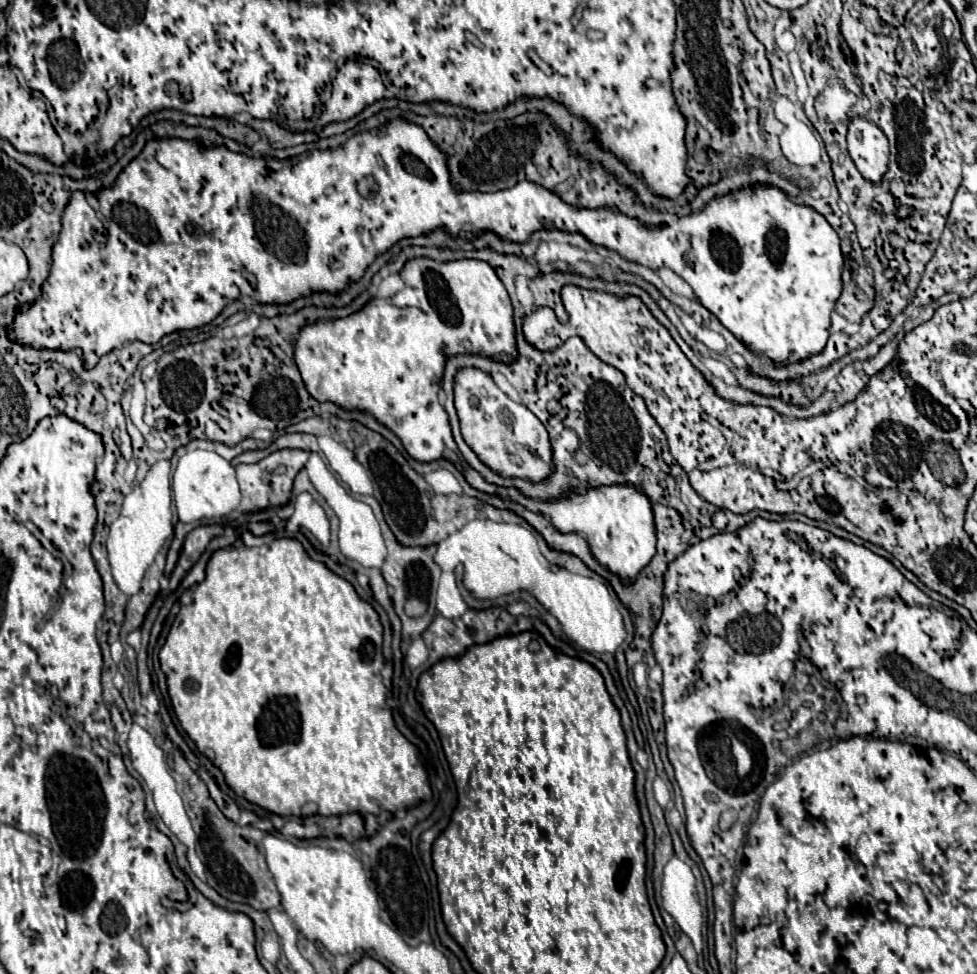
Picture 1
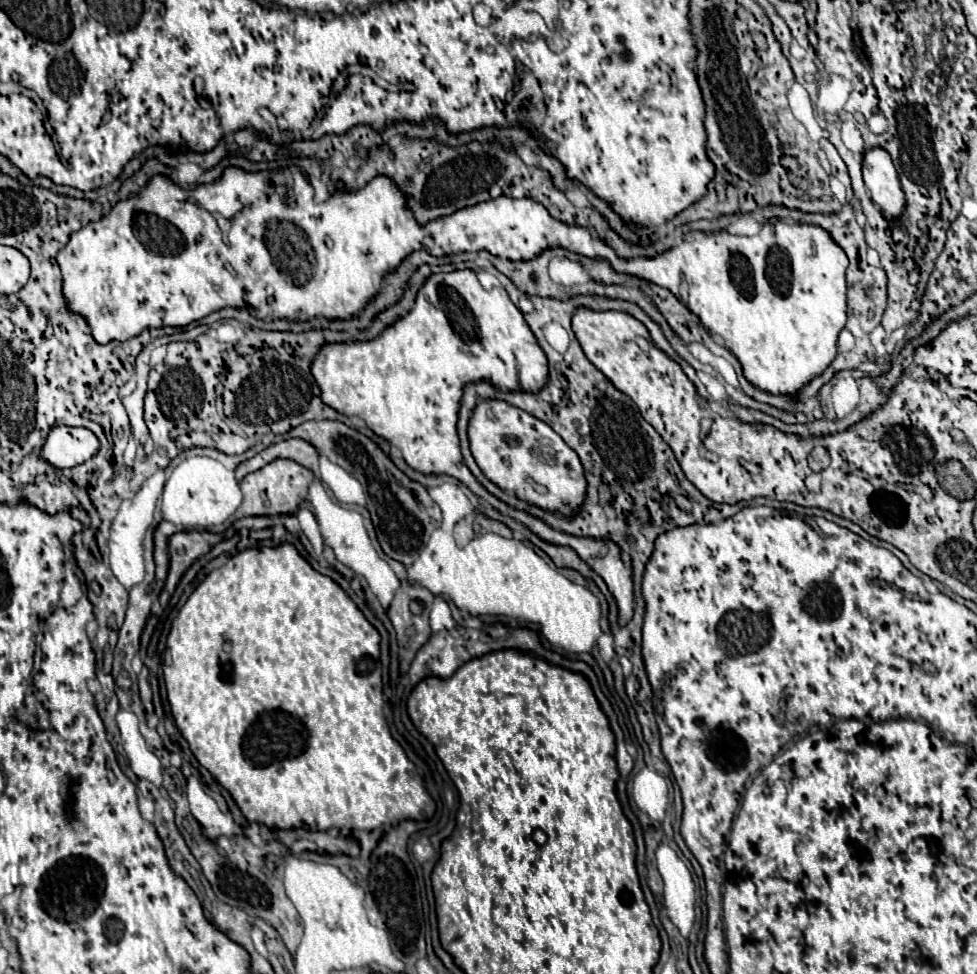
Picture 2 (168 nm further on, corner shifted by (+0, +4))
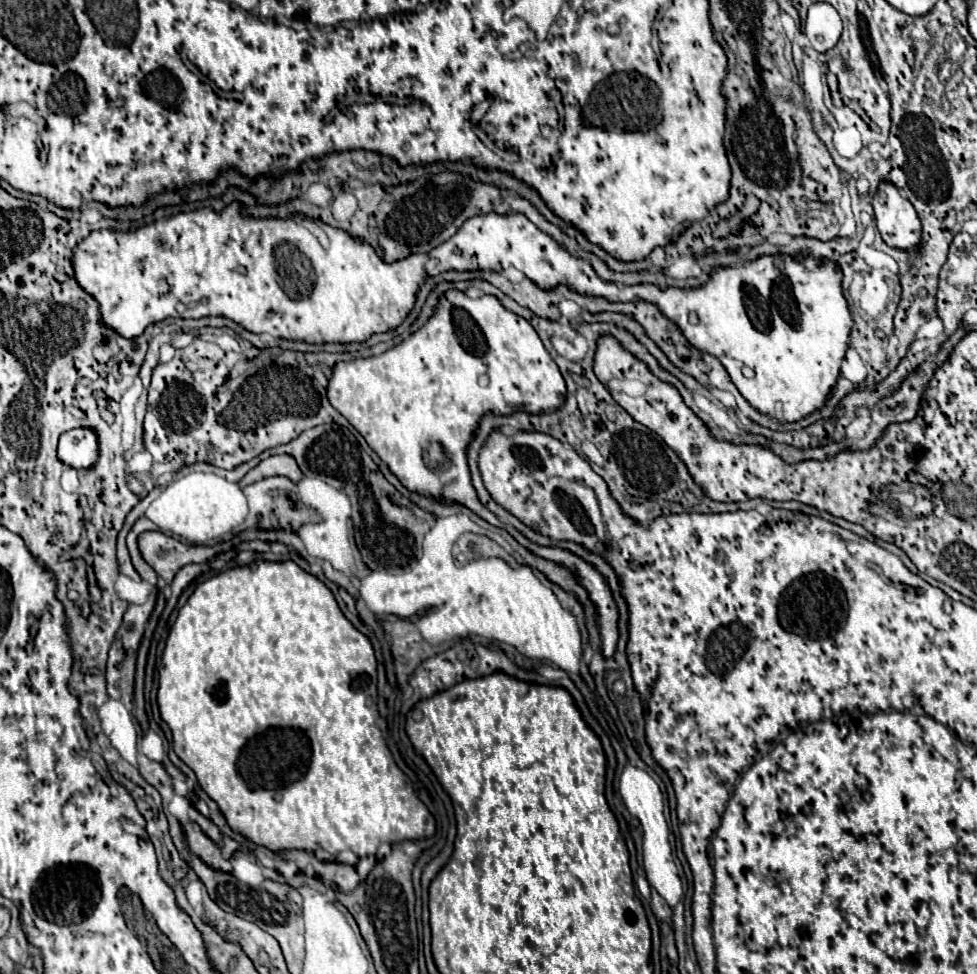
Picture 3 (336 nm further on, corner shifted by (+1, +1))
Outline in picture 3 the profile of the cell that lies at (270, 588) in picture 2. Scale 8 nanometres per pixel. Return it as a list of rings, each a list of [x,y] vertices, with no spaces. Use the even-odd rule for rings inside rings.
[[[254,561],[244,567],[234,567],[208,581],[200,583],[190,595],[186,605],[178,611],[178,619],[170,629],[166,649],[162,655],[158,707],[162,719],[168,723],[174,737],[176,755],[196,773],[202,789],[220,805],[228,825],[264,845],[272,851],[278,849],[306,849],[330,851],[338,855],[344,849],[354,851],[358,857],[374,855],[380,843],[396,843],[402,839],[426,839],[435,833],[436,823],[428,807],[418,799],[408,777],[398,769],[378,725],[376,709],[376,657],[372,643],[362,635],[340,611],[332,591],[314,575],[300,569],[294,561]]]

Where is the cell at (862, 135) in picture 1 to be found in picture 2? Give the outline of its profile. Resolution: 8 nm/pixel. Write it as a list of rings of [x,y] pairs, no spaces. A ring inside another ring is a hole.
[[[873,148],[865,152],[863,180],[871,192],[871,200],[881,208],[883,216],[897,224],[905,212],[905,192],[891,156],[885,150]]]

